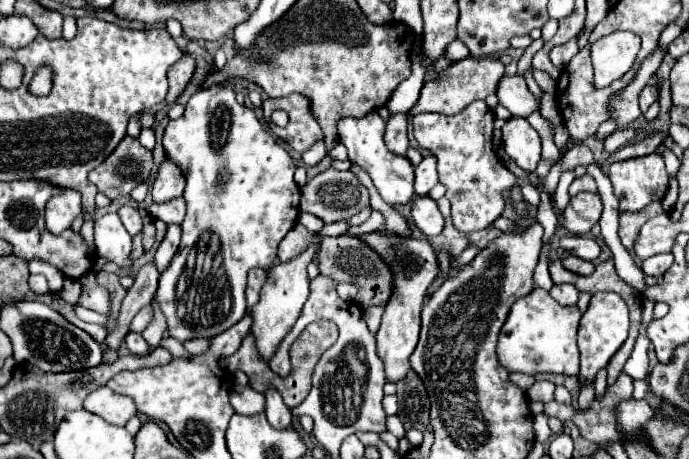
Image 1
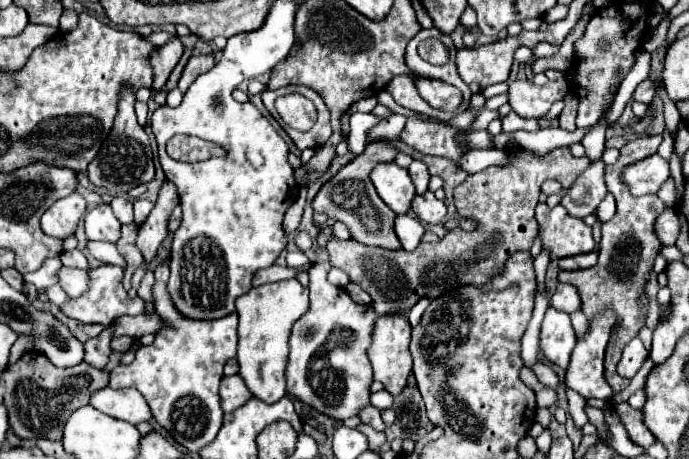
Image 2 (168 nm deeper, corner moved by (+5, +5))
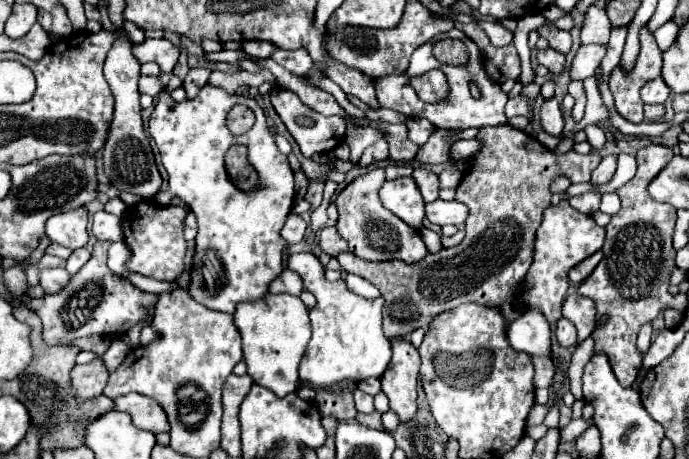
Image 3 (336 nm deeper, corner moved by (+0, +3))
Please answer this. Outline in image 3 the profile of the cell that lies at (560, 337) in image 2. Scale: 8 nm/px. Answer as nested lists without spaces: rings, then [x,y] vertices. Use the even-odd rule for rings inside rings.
[[[561,318],[561,320],[557,322],[555,336],[557,336],[557,342],[559,342],[563,348],[567,348],[567,346],[573,346],[573,344],[575,344],[575,340],[577,340],[577,330],[575,330],[575,326],[573,326],[569,320]]]

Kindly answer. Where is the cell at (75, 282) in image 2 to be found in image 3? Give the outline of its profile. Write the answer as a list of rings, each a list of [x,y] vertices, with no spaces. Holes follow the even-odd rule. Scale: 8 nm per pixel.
[[[49,268],[41,272],[41,286],[45,292],[59,292],[59,288],[63,288],[63,284],[67,284],[67,280],[71,280],[69,272],[65,268]]]

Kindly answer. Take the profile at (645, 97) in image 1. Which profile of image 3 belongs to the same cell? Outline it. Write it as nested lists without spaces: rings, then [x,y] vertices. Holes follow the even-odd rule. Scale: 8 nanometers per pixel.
[[[663,78],[651,80],[641,88],[641,100],[645,104],[663,104],[667,100],[667,96],[669,96],[669,88],[663,82]]]

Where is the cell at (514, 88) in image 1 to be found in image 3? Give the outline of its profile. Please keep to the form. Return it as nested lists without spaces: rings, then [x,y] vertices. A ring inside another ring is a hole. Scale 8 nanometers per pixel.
[[[555,96],[543,100],[543,104],[539,108],[539,120],[547,134],[559,136],[563,132],[563,114],[561,114],[561,108],[559,108],[559,102],[555,100]]]

